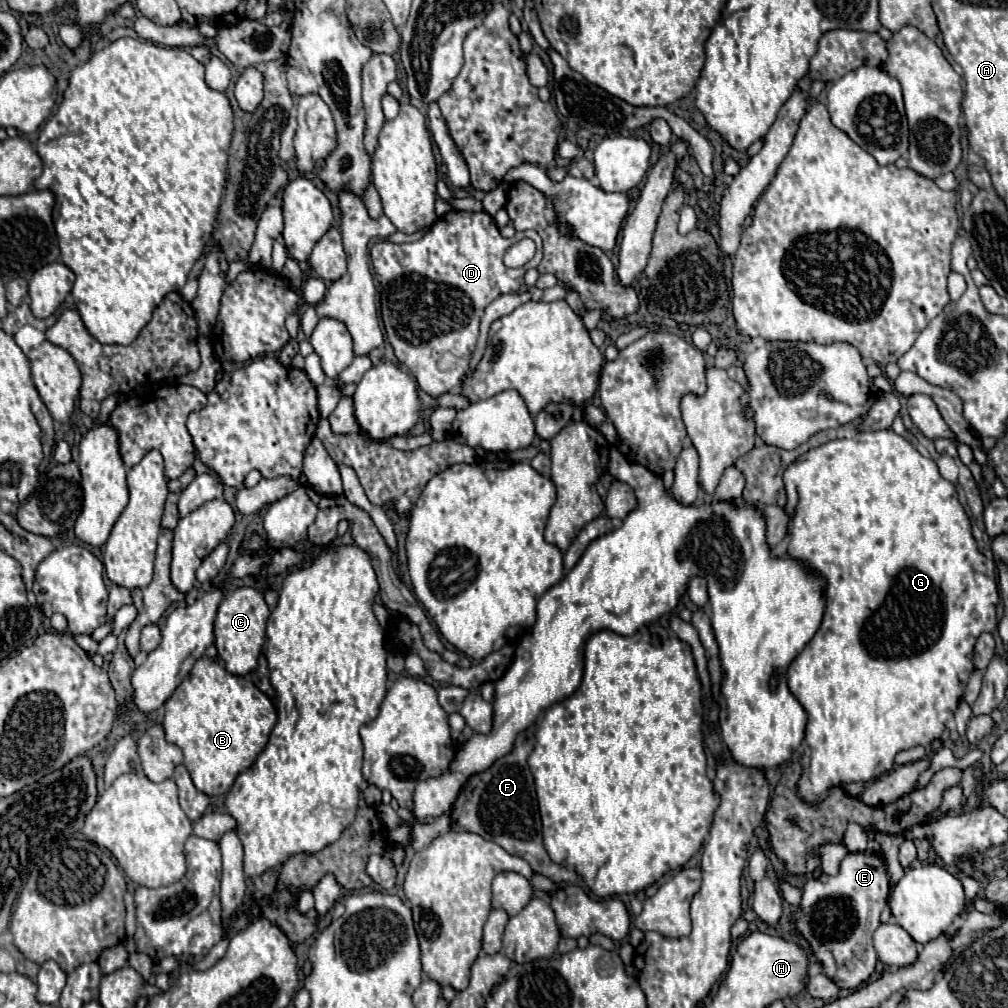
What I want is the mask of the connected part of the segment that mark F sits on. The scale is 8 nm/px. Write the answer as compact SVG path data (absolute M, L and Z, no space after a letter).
M518 735L510 753L496 759L486 771L472 775L452 807L450 827L454 831L472 831L488 841L498 843L510 855L526 859L534 873L540 873L554 883L572 881L574 875L566 867L556 865L548 857L542 843L542 823L538 813L534 777L528 767L530 751L532 747L528 745L528 739L524 735Z

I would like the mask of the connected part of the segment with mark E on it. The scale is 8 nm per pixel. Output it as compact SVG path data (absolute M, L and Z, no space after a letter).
M848 853L838 875L820 875L806 879L802 903L792 915L794 927L806 937L814 957L838 987L856 989L864 983L878 961L872 945L872 933L880 925L880 913L888 899L890 877L880 855Z

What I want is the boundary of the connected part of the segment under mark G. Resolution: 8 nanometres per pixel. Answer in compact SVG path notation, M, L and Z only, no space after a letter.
M892 429L857 432L851 438L837 438L816 449L810 449L784 471L784 485L787 496L786 511L792 517L792 525L788 529L788 533L792 535L790 545L802 561L806 561L818 573L822 573L828 581L828 585L825 586L826 613L823 615L820 629L788 667L788 687L808 713L804 737L808 749L802 755L804 759L802 775L798 779L798 795L804 803L818 803L830 795L832 787L872 781L892 769L896 753L912 749L916 745L926 747L940 737L940 733L946 727L944 717L952 719L962 691L974 671L972 653L976 639L982 633L994 631L998 625L994 609L994 605L1000 599L996 583L998 571L994 560L987 559L978 551L978 545L972 537L968 513L958 501L956 487L940 475L938 465L932 459L922 457L910 441L906 441L902 435L896 435Z

